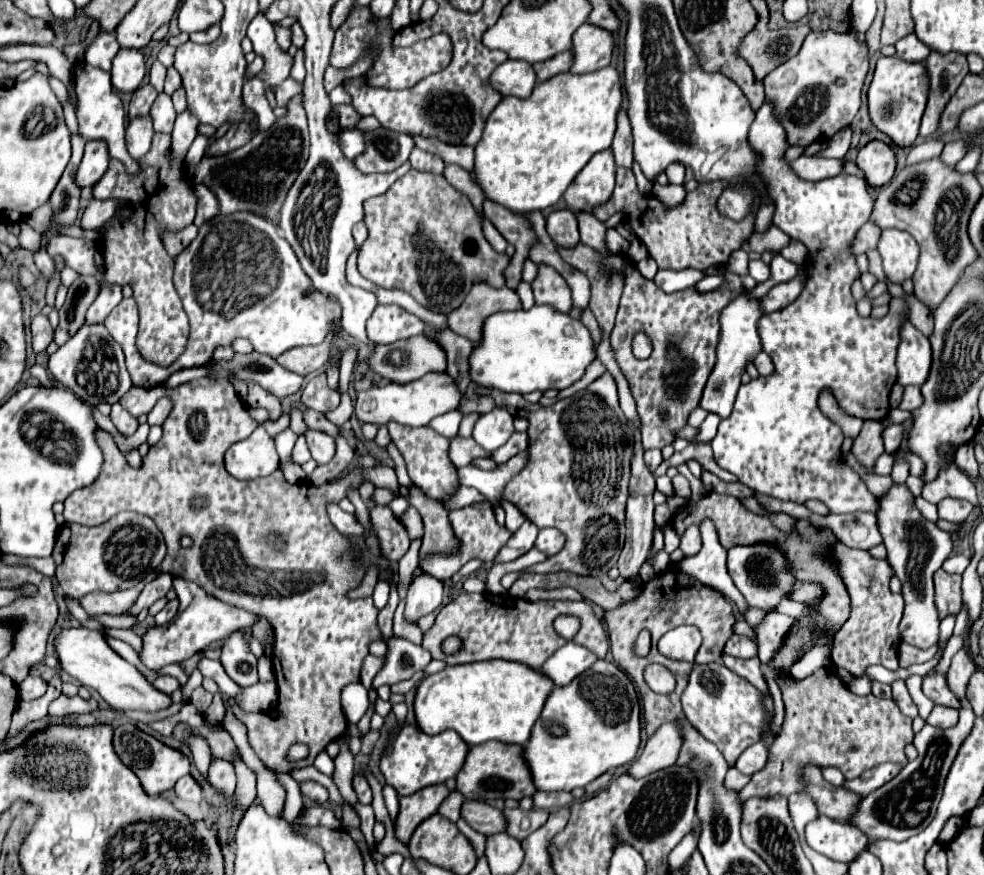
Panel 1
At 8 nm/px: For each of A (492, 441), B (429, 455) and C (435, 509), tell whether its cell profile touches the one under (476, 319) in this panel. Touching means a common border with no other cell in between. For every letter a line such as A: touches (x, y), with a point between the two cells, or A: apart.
A: apart
B: apart
C: apart

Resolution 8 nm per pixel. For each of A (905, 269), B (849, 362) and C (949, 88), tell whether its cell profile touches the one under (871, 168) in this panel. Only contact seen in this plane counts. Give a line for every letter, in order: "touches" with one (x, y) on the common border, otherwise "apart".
A: apart
B: touches (866, 181)
C: apart

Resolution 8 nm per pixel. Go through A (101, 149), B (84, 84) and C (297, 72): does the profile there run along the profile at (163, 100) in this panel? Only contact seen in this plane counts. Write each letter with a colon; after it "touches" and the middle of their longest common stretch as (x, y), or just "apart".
A: apart
B: apart
C: apart

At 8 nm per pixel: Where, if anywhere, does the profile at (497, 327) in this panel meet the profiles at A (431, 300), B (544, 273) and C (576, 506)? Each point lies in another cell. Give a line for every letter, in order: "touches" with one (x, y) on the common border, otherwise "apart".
A: apart
B: touches (553, 307)
C: touches (505, 391)

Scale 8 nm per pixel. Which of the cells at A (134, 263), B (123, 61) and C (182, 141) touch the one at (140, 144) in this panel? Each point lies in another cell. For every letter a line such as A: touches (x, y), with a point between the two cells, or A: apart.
A: touches (149, 149)
B: apart
C: apart

